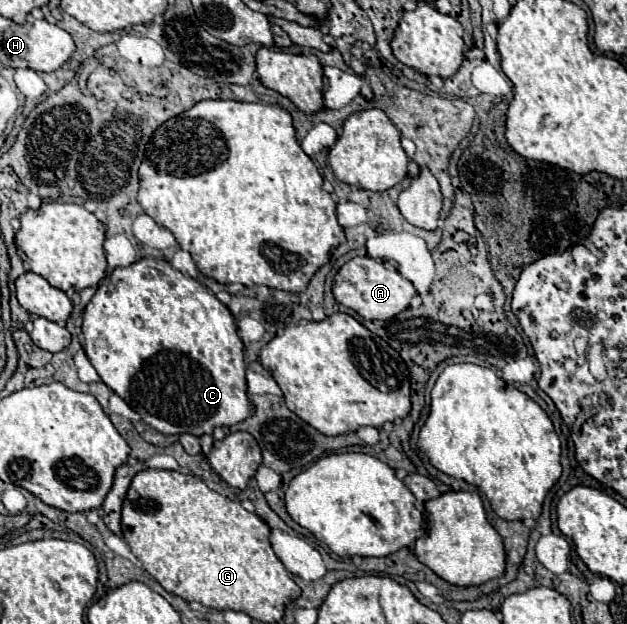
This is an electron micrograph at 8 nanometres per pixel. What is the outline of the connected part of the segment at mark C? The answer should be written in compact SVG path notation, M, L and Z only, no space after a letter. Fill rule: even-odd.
M141 258L137 262L133 262L127 268L115 268L111 272L111 276L107 278L105 284L101 284L97 288L97 292L93 294L91 302L87 304L85 312L83 312L83 350L87 354L87 358L91 360L91 364L95 366L95 370L99 372L101 380L115 392L119 394L135 412L141 414L141 418L153 426L157 432L163 434L211 434L215 426L233 426L241 420L247 418L247 412L253 414L253 404L245 394L245 362L243 362L243 342L237 336L237 324L233 314L229 312L229 308L219 302L215 298L213 292L209 292L205 286L201 286L197 280L193 280L191 276L181 274L179 270L173 270L173 266L167 260L155 260L155 258Z

